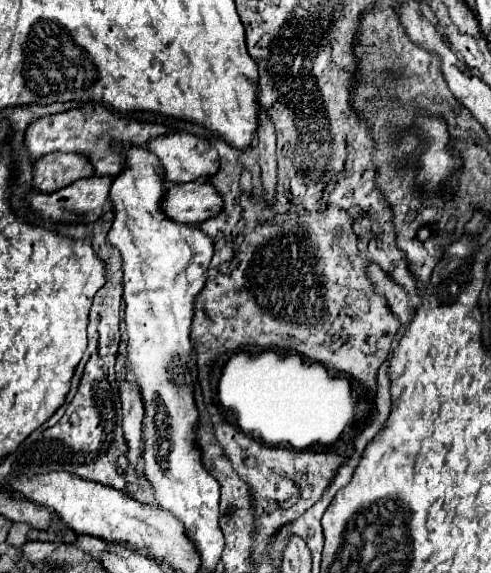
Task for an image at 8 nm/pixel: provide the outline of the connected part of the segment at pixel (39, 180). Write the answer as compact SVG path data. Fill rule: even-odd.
M48 153L34 163L32 187L40 193L54 193L90 175L94 175L94 169L84 155Z

